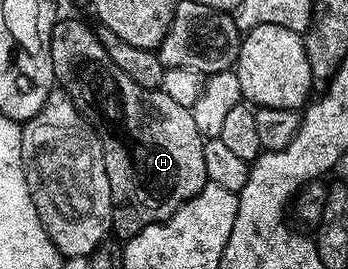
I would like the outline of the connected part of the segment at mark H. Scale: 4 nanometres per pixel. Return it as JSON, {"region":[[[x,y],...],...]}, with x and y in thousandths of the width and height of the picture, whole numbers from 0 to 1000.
{"region":[[[218,63],[164,74],[144,130],[144,219],[161,301],[204,301],[224,323],[216,383],[233,413],[287,405],[282,491],[299,528],[305,665],[316,665],[322,725],[322,866],[365,888],[397,874],[420,844],[477,818],[514,762],[532,762],[580,695],[601,684],[586,591],[589,513],[578,509],[557,457],[543,394],[500,383],[489,353],[445,331],[402,323],[333,249],[305,197],[305,178],[276,141],[273,112]]]}

